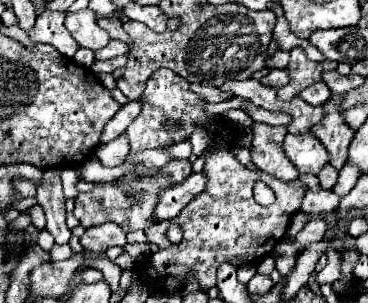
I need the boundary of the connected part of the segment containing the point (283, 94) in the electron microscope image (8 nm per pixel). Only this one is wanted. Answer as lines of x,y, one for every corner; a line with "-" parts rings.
296,46
290,50
290,62
288,62
288,70
290,70
290,82
286,86
282,86
278,90
278,98
280,100
290,100
292,96
298,96
300,90
304,90
306,86
322,80
320,74
324,68
334,70
336,64
330,60
324,62
314,62
306,56
306,52

